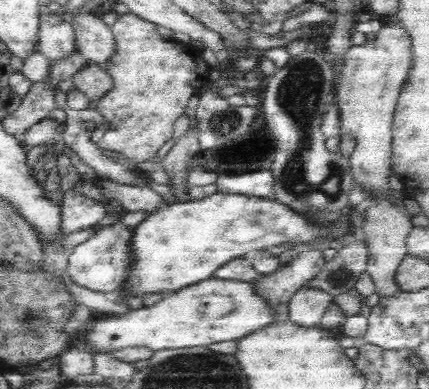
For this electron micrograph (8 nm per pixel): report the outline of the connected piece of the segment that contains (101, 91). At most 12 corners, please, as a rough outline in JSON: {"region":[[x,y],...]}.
{"region":[[90,63],[73,76],[74,88],[97,103],[113,89],[107,71]]}

